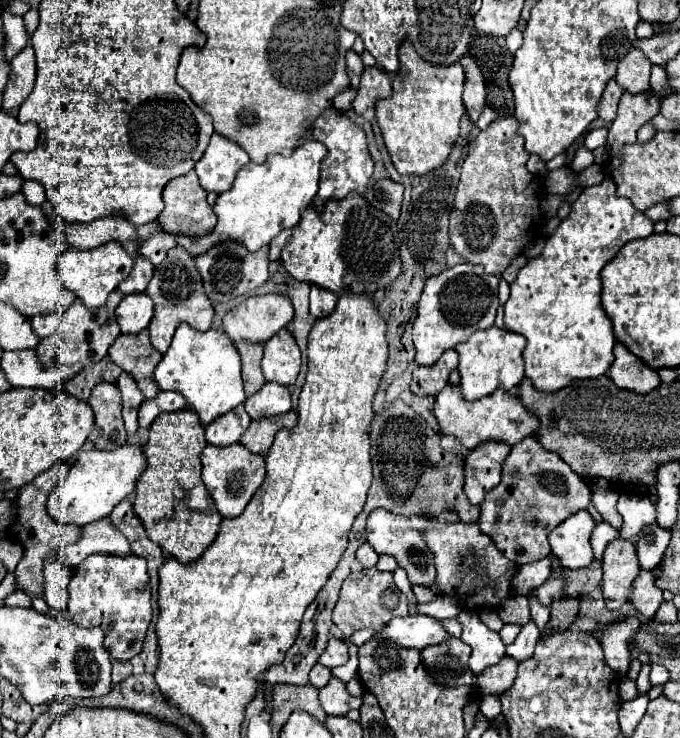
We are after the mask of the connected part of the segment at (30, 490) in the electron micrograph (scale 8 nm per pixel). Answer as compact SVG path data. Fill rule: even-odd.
M56 463L52 469L44 471L42 475L38 475L32 483L28 483L26 487L22 487L18 499L16 499L16 507L18 507L18 517L14 521L14 525L10 527L12 535L24 545L24 557L16 567L16 579L18 579L18 587L28 593L30 597L34 595L42 595L42 585L44 585L44 561L46 559L60 559L58 551L62 551L66 545L74 543L80 537L80 527L76 525L58 525L54 523L54 519L48 519L46 513L46 499L50 495L50 491L64 481L64 477L68 475L70 465L68 463Z

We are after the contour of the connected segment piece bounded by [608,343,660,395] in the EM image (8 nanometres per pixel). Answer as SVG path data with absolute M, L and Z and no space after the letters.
M616 343L614 347L614 357L616 359L608 371L608 377L614 381L618 389L646 395L648 391L660 385L658 373L646 367L636 355L626 351L626 347L620 347L620 343Z

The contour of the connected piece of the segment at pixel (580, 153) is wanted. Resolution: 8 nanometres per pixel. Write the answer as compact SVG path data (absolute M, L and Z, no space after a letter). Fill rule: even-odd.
M580 147L580 149L576 151L576 155L574 155L572 169L580 173L580 171L584 171L586 167L590 167L592 163L594 163L594 155L592 155L592 151L586 149L586 147Z

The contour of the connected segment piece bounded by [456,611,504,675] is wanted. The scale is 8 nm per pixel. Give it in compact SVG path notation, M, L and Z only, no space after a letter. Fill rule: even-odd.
M462 611L456 617L462 623L462 641L468 643L472 647L472 655L470 655L470 669L480 675L480 671L484 671L486 667L496 665L502 657L504 657L504 643L500 639L500 635L492 629L488 629L478 613L474 611Z

